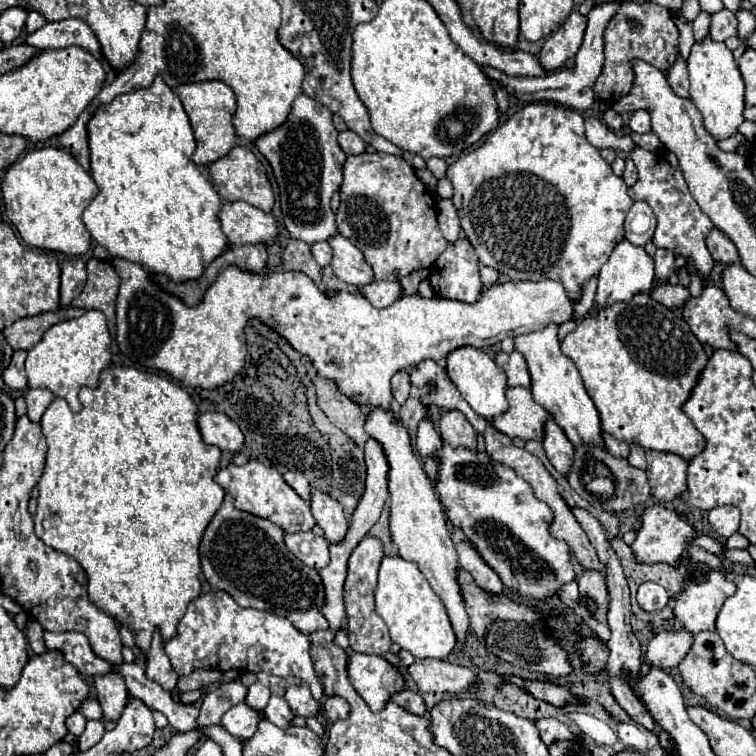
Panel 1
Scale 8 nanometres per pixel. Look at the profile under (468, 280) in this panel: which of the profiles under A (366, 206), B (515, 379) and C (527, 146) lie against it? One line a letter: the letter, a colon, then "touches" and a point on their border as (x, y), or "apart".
A: touches (439, 255)
B: apart
C: touches (472, 247)

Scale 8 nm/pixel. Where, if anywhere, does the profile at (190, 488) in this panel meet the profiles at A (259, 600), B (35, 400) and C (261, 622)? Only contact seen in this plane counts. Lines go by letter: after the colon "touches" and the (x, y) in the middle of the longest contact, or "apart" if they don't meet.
A: touches (204, 532)
B: touches (46, 409)
C: touches (180, 619)

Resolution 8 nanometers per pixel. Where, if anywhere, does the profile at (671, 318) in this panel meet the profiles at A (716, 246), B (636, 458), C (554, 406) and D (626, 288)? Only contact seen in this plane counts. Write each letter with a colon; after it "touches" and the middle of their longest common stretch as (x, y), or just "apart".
A: apart
B: touches (639, 445)
C: touches (583, 384)
D: touches (622, 301)

